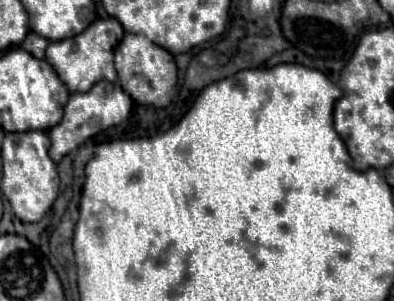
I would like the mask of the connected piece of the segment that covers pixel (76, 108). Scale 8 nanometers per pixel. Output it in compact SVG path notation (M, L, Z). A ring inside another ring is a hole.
M100 81L96 83L88 93L74 93L70 95L68 105L64 107L64 117L62 121L52 127L48 131L48 137L52 141L50 147L50 157L58 163L64 155L68 155L72 149L80 147L84 139L88 139L90 135L109 129L121 122L127 120L133 107L133 100L122 91L120 83L108 83L108 81Z

